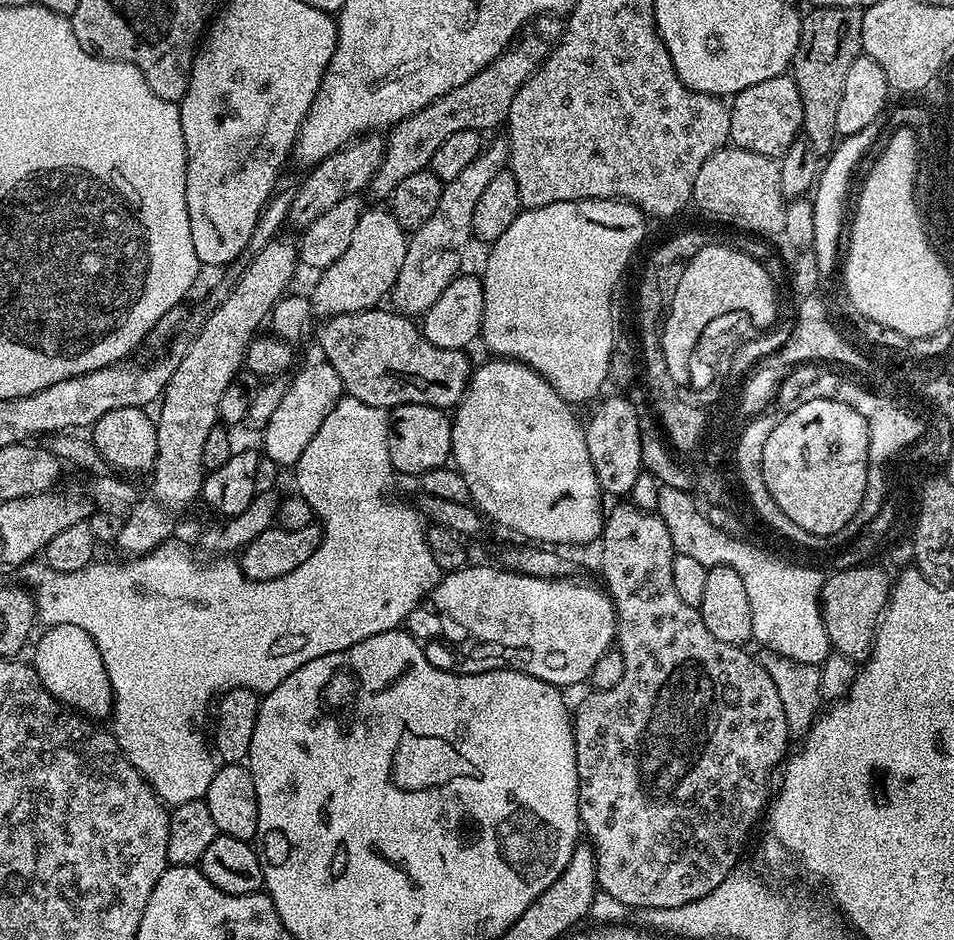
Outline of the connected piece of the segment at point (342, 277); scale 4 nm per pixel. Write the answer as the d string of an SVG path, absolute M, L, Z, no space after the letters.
M376 206L380 208L372 208L370 210L365 209L358 220L358 225L354 228L353 237L350 238L350 244L347 246L346 251L344 254L340 255L339 258L336 260L333 260L330 267L325 268L321 271L321 276L313 290L313 292L310 292L310 303L313 308L313 311L317 315L321 315L321 317L327 318L329 316L341 316L342 313L354 313L354 312L363 312L364 310L372 307L377 307L383 300L381 300L383 297L384 299L391 293L393 286L397 282L398 274L401 272L402 268L402 261L404 257L406 256L406 246L407 246L407 231L401 226L401 224L398 222L395 215L393 215L391 209L382 207L382 206Z

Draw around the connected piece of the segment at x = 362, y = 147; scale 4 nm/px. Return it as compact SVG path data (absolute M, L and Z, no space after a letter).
M369 134L354 140L344 148L339 148L334 154L330 154L322 163L315 165L307 173L308 176L301 184L298 184L294 194L293 205L290 206L289 225L299 230L307 230L326 210L338 206L342 198L347 196L360 196L371 185L374 174L384 157L385 137L380 134Z

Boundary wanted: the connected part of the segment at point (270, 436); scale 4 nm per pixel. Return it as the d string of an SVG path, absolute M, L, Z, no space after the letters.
M326 362L319 363L302 369L300 373L297 371L291 377L285 398L262 429L263 455L278 465L295 466L298 458L302 458L302 450L310 446L310 438L318 434L318 426L322 426L326 414L330 414L333 406L340 401L341 396L345 395L344 383L342 378L338 378L338 370L334 370L334 366Z

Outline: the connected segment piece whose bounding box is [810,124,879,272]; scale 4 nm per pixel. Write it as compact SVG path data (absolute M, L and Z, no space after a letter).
M871 124L870 126L866 126L865 129L860 130L857 134L843 137L835 145L832 152L828 154L817 175L811 199L814 206L814 242L810 250L815 254L817 268L821 269L822 272L828 272L838 265L840 256L840 253L838 254L838 246L840 244L841 247L842 230L844 228L845 231L846 228L846 218L844 220L843 216L850 180L862 158L873 146L878 136L878 129L879 127L876 124Z

